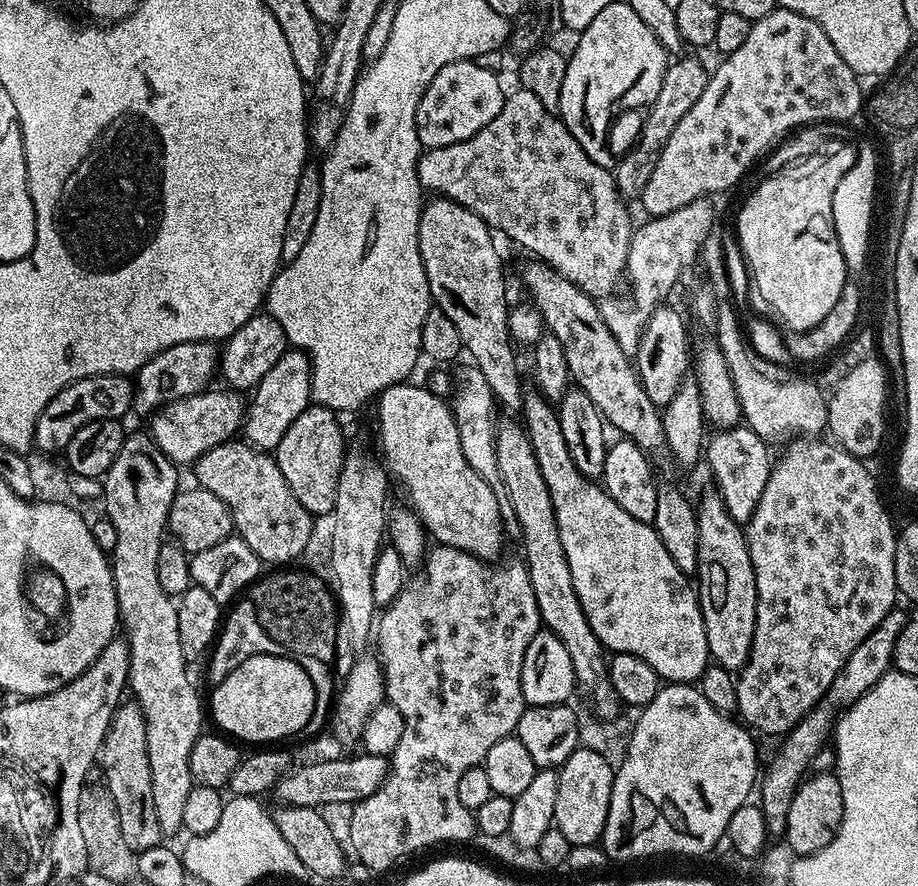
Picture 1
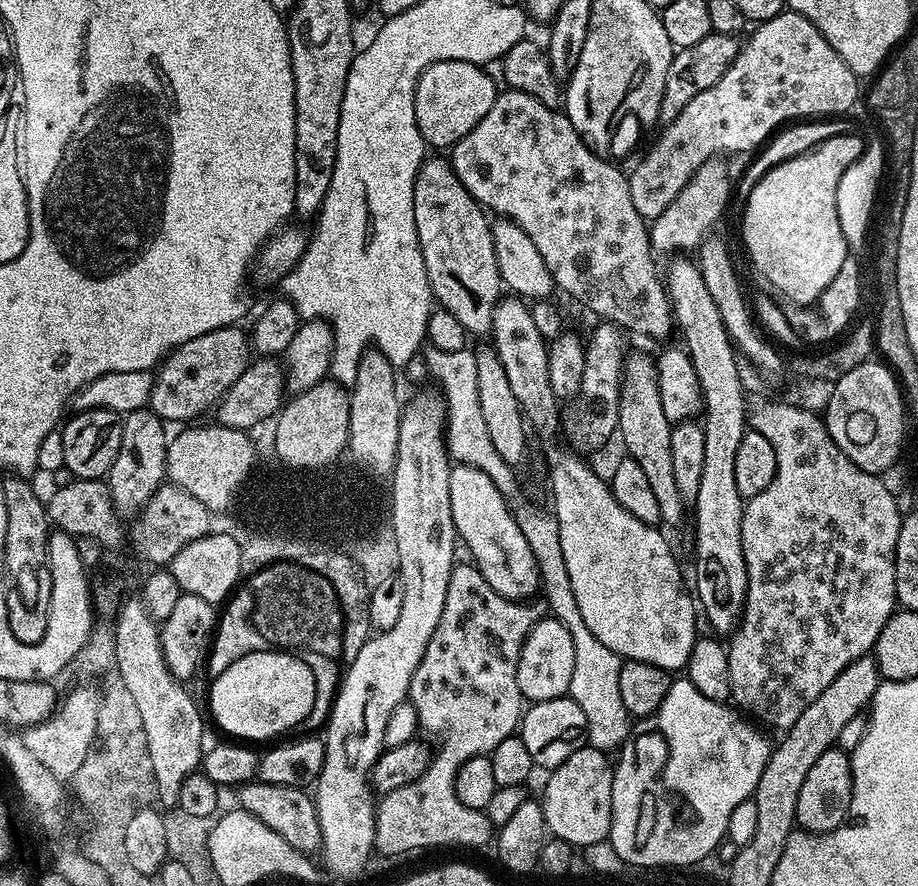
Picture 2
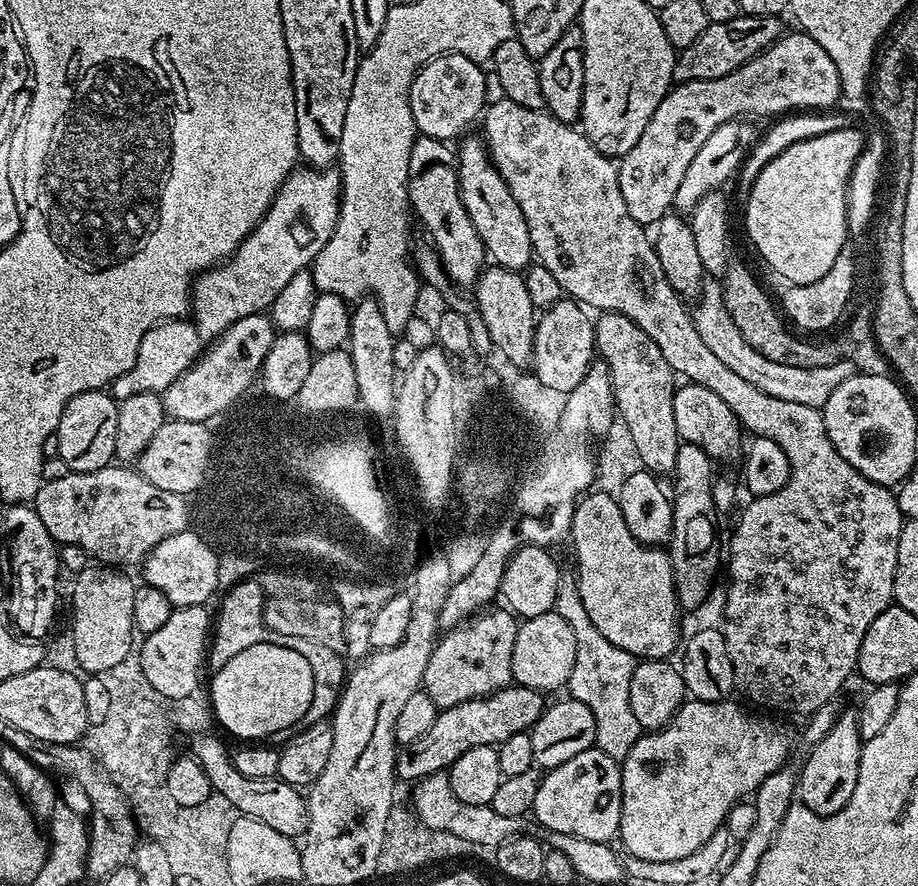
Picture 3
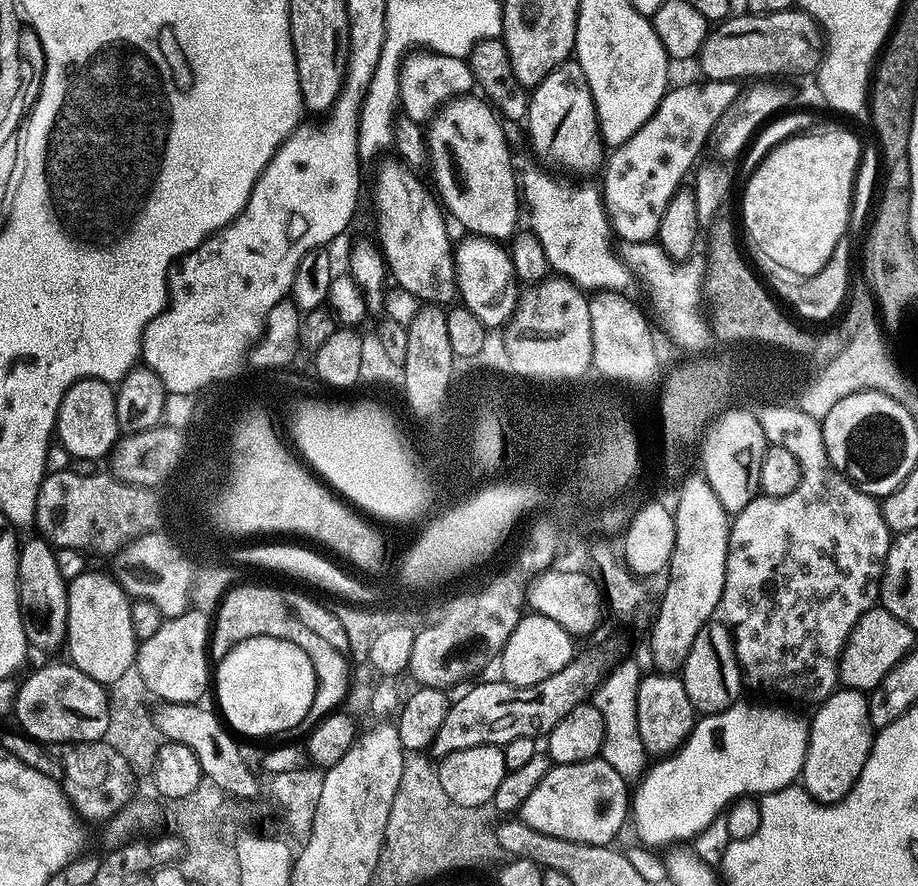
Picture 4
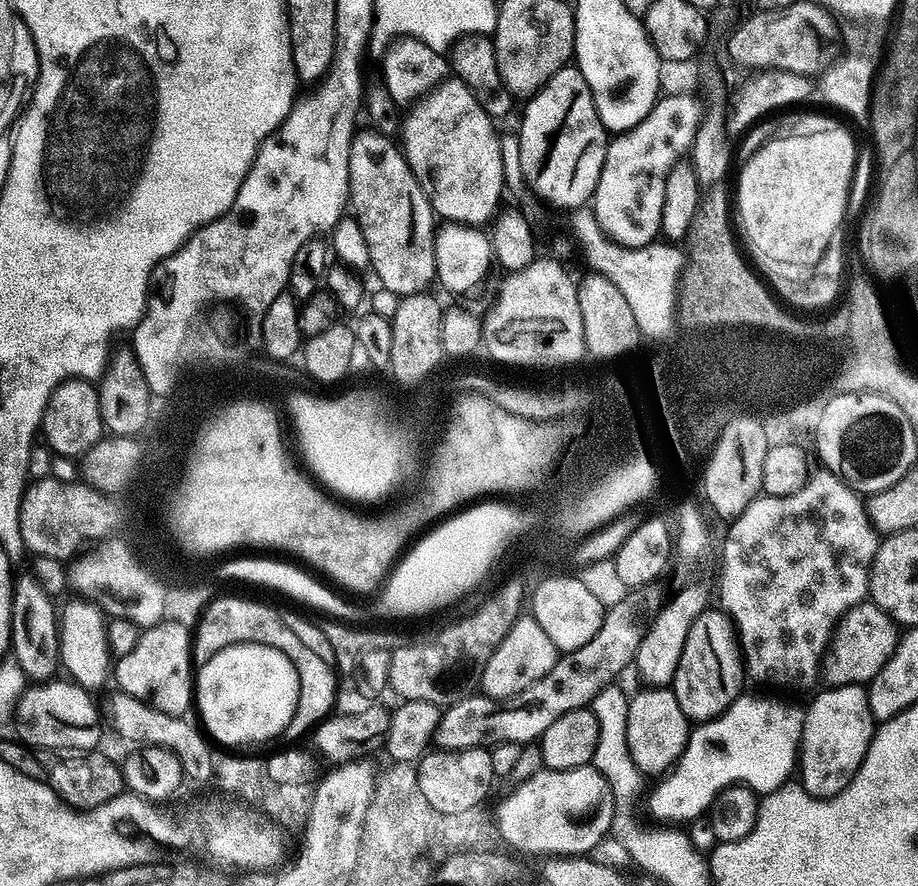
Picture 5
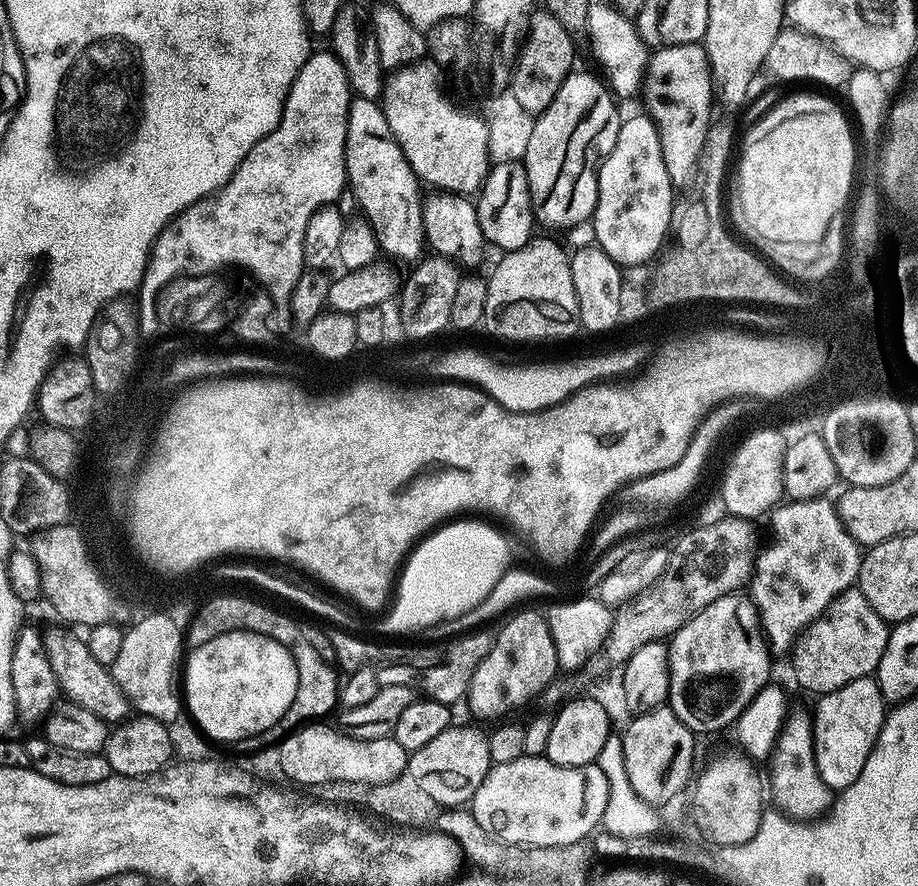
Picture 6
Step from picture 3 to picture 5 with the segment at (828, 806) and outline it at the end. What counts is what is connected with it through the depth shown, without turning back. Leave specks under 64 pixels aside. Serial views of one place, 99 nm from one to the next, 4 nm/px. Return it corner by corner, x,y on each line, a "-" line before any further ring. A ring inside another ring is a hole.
838,684
823,689
812,700
812,705
804,708
804,725
800,735
800,750
798,753
798,776
802,781
802,787
815,798
827,798
836,796
858,774
862,762
872,745
872,737
876,734
878,721
872,716
870,702
868,701
868,689
862,684

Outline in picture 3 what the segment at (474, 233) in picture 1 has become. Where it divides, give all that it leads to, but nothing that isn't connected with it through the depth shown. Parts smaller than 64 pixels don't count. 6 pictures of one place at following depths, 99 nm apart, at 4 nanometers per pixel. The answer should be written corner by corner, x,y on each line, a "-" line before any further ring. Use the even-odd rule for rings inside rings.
417,135
410,150
408,167
408,203
432,238
450,280
455,285
467,288
475,285
477,277
486,264
484,243
477,236
470,216
460,198
460,180
457,178
456,154
445,141

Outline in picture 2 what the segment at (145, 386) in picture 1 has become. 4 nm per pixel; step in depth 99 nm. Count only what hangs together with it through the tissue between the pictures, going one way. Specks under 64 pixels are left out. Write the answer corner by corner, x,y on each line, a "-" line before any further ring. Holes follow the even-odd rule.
233,326
210,330
210,334
202,334
202,338
190,338
190,342
172,349
155,369
147,407
164,422
192,422
207,408
215,409
250,363
250,336
242,329

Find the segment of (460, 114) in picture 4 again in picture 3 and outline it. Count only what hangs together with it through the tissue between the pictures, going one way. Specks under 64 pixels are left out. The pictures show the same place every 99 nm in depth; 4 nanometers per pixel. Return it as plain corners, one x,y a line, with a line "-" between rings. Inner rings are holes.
479,135
467,136
459,141
461,144
458,147
456,165
462,205
474,224
478,238
484,243
485,253
490,257
491,263
512,272
523,273
533,263
534,253
530,230
526,230
526,218
522,218
522,206
514,202
514,194
510,194
510,186
506,186
502,174
498,174
488,157
488,148
483,139

